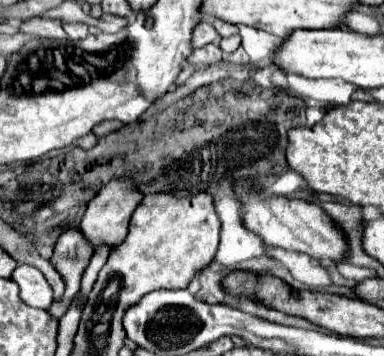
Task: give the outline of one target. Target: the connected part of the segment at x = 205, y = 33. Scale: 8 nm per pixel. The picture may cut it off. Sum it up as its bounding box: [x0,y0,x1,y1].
[192,20,220,48]

